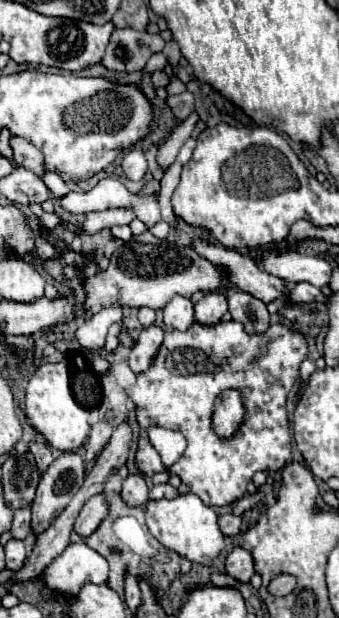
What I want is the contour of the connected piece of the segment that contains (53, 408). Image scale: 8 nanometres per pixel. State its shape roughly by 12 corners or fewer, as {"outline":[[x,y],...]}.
{"outline":[[41,365],[25,415],[51,447],[77,451],[89,413],[69,393],[67,365]]}

